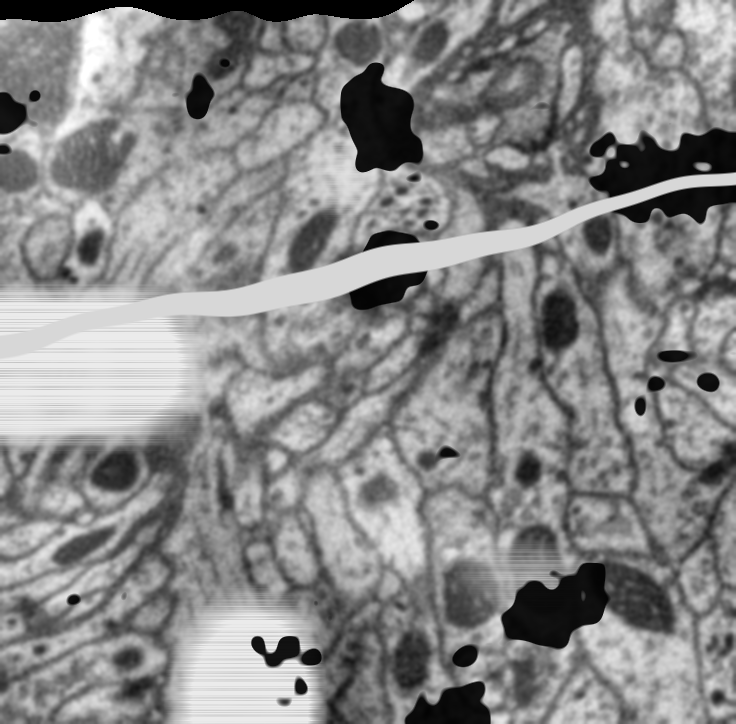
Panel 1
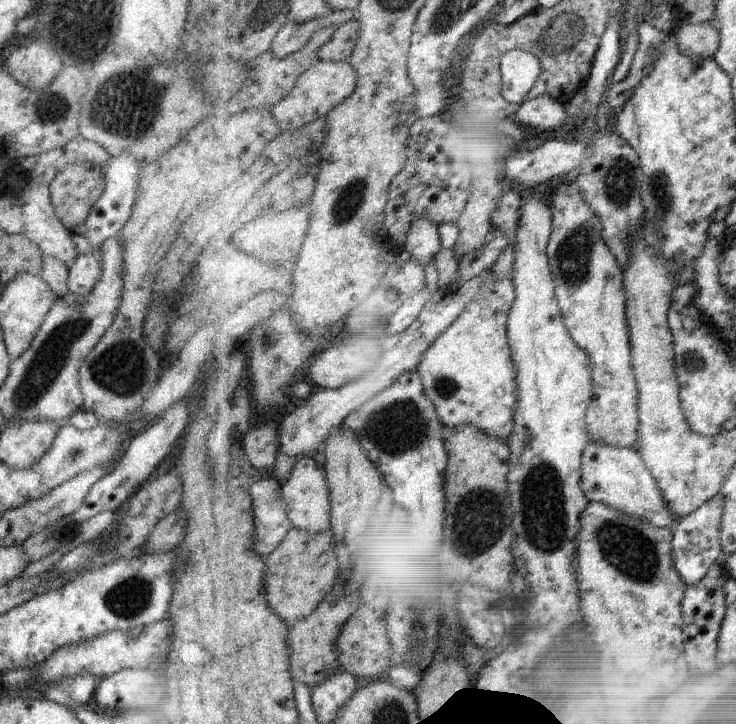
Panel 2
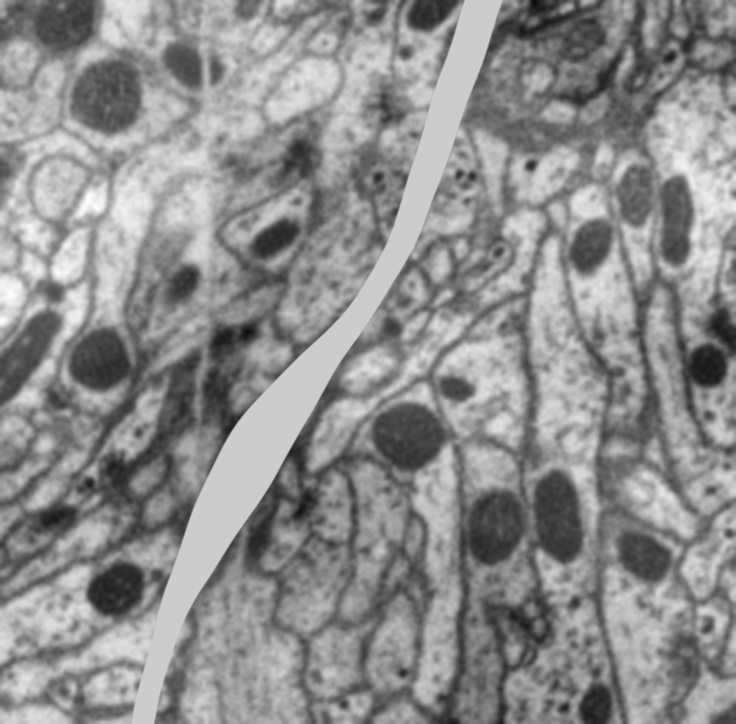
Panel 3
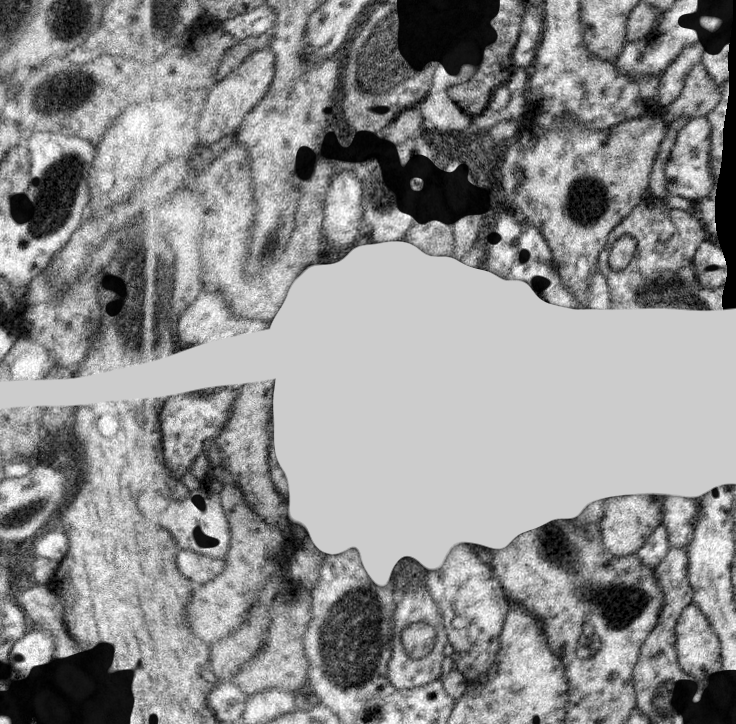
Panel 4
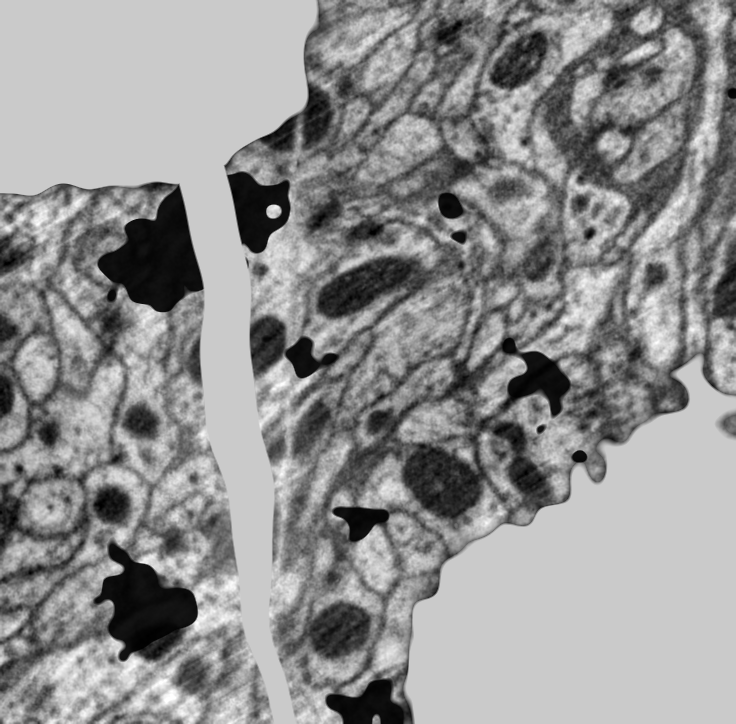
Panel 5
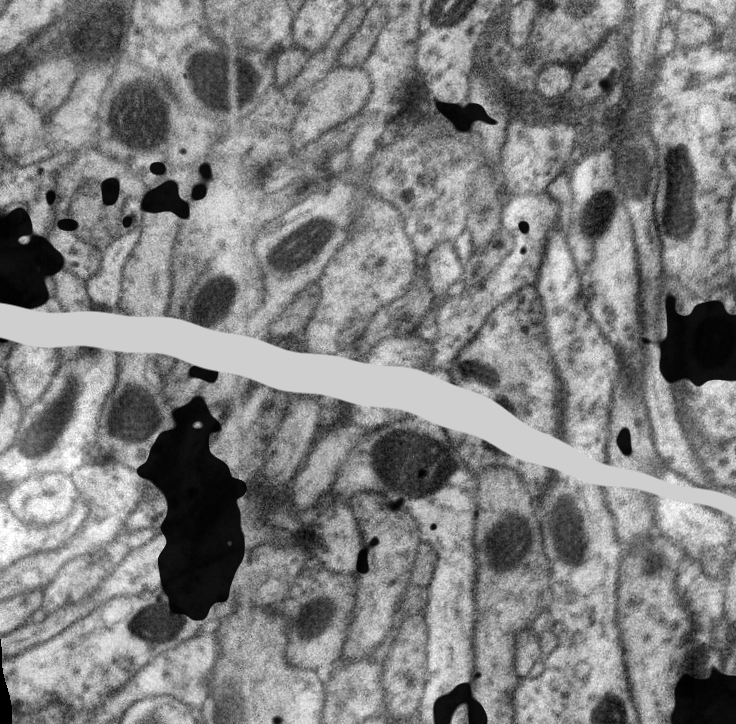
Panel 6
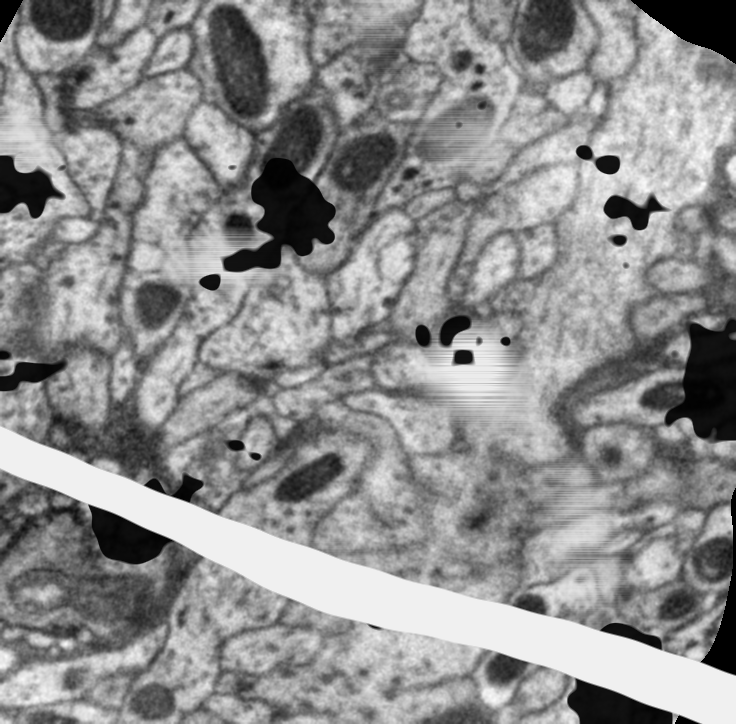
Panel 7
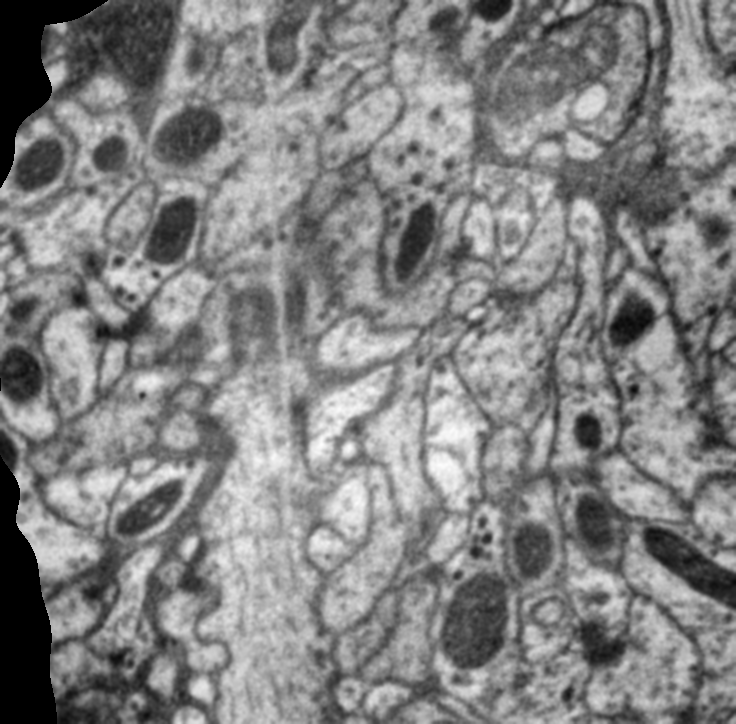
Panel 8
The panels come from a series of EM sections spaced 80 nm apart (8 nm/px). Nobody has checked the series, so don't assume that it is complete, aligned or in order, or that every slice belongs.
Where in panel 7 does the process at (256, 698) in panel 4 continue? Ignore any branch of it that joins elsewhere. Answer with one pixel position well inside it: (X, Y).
(570, 94)

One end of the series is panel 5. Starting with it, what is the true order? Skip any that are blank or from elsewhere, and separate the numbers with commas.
5, 6, 3, 2, 1, 7, 8, 4

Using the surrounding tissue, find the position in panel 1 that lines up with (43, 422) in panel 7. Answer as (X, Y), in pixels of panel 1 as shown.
(586, 168)

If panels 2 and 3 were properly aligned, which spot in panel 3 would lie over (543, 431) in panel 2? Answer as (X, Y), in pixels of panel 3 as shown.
(553, 436)

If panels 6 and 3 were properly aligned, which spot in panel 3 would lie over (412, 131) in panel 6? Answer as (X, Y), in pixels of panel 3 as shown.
(385, 129)

